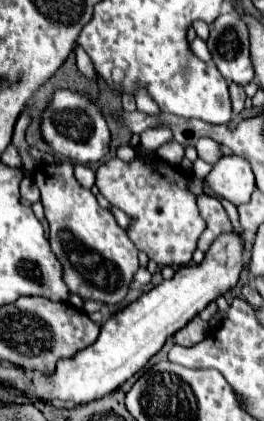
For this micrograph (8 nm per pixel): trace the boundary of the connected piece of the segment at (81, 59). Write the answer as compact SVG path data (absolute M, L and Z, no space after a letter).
M76 44L76 48L74 48L74 54L76 54L76 64L78 64L78 70L88 78L88 80L98 80L96 78L96 74L94 74L94 68L90 66L90 58L86 56L86 52L84 52L84 48L80 46L80 44Z

